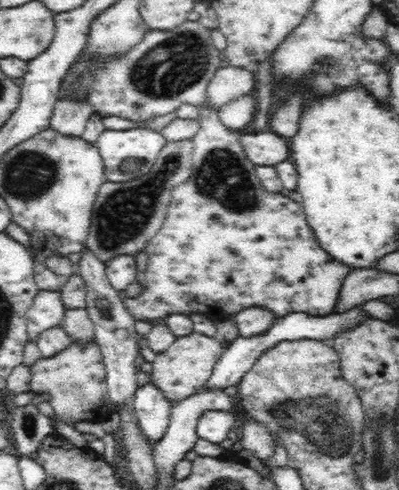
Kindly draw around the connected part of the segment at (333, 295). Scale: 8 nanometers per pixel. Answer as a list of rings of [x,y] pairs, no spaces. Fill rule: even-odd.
[[[209,98],[198,109],[200,126],[197,135],[192,137],[194,151],[190,177],[170,191],[171,203],[167,206],[163,225],[146,243],[145,291],[134,297],[135,301],[124,299],[128,312],[135,320],[144,322],[157,317],[161,319],[169,313],[237,314],[253,306],[269,310],[276,318],[291,312],[315,316],[331,314],[351,268],[322,248],[313,228],[306,222],[302,203],[290,199],[286,192],[273,194],[264,189],[257,178],[256,165],[249,161],[243,150],[240,135],[227,131]]]

